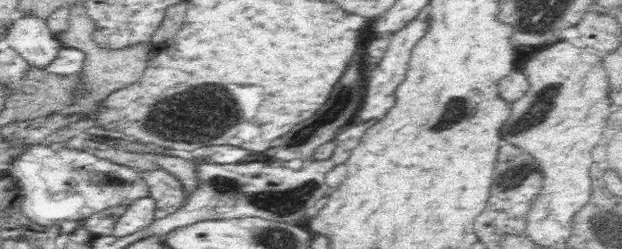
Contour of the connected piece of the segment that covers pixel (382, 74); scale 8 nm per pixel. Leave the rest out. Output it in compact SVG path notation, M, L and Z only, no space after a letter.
M418 17L412 20L406 29L391 35L388 49L380 63L375 66L374 70L366 71L368 73L364 77L366 79L366 87L364 87L366 97L362 99L360 108L356 111L353 118L354 123L350 123L350 125L356 127L356 125L364 125L366 122L382 120L388 111L392 109L392 105L394 105L394 91L406 77L406 65L408 65L408 59L410 59L410 51L412 51L414 43L424 35L424 29L424 19Z

